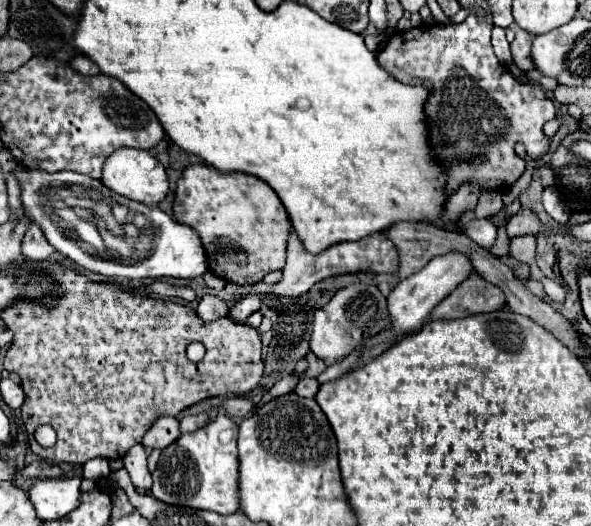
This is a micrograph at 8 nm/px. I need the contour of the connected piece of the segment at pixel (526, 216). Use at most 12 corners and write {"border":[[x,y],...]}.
{"border":[[520,209],[508,225],[508,237],[539,233],[546,229],[538,217]]}

